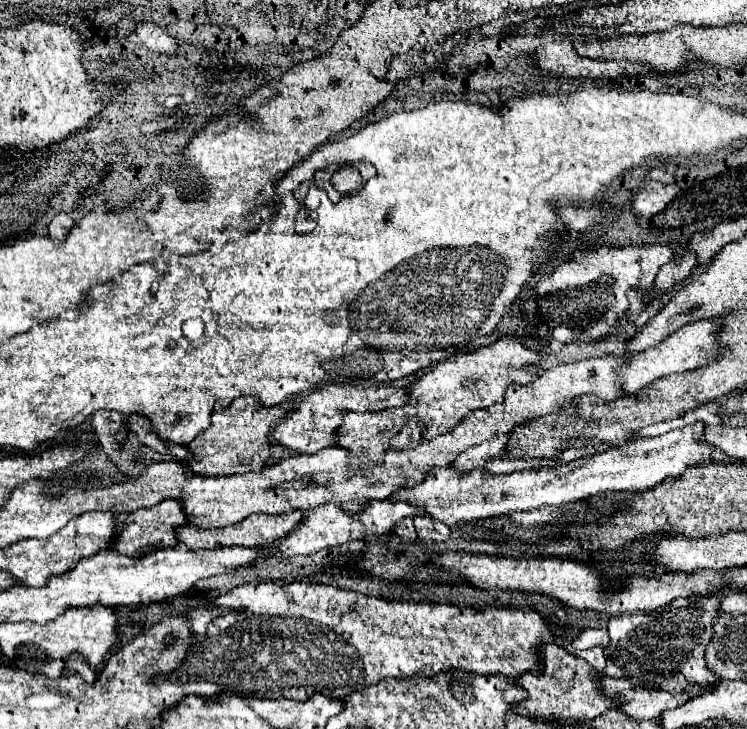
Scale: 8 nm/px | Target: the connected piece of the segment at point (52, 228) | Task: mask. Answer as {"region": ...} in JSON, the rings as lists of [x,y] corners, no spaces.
{"region":[[[57,214],[57,216],[51,220],[51,224],[49,224],[49,236],[51,236],[53,240],[63,240],[63,238],[67,236],[67,232],[71,230],[73,224],[75,224],[75,222],[73,222],[73,218],[71,218],[69,214]]]}

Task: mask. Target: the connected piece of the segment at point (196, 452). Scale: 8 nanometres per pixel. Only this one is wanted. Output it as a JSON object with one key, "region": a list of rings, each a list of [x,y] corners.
{"region":[[[253,397],[235,399],[227,408],[218,408],[213,411],[211,426],[203,430],[187,448],[193,452],[193,460],[189,464],[199,474],[211,476],[227,476],[227,474],[245,474],[245,472],[261,472],[267,466],[271,456],[271,434],[277,422],[293,410],[295,402],[283,402],[279,406],[263,406]]]}

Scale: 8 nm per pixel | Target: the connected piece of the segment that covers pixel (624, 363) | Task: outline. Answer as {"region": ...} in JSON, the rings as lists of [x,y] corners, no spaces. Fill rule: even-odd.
{"region":[[[719,320],[693,322],[677,330],[661,344],[649,348],[643,354],[635,354],[629,360],[623,360],[623,356],[581,360],[575,364],[549,368],[535,382],[527,386],[511,384],[501,404],[493,404],[489,408],[469,412],[469,416],[465,416],[451,432],[443,434],[447,438],[447,446],[455,448],[457,454],[461,454],[473,444],[481,444],[481,440],[489,440],[493,432],[511,432],[511,428],[515,428],[517,424],[523,424],[525,420],[559,412],[563,404],[571,404],[575,398],[583,394],[593,394],[603,398],[605,402],[611,402],[611,400],[617,400],[621,394],[627,394],[627,392],[633,394],[639,388],[645,388],[649,382],[663,378],[667,374],[677,374],[677,372],[685,372],[691,368],[699,368],[703,364],[709,364],[709,360],[713,360],[719,354],[719,346],[715,338],[719,328],[721,328]]]}

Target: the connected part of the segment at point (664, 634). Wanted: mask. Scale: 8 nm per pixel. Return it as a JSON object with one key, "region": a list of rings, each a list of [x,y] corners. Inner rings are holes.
{"region":[[[673,600],[669,608],[651,614],[623,614],[609,620],[611,644],[605,648],[607,670],[611,678],[625,676],[633,684],[653,684],[681,692],[685,684],[717,684],[717,676],[705,668],[705,644],[713,634],[713,620],[719,616],[713,600]]]}

